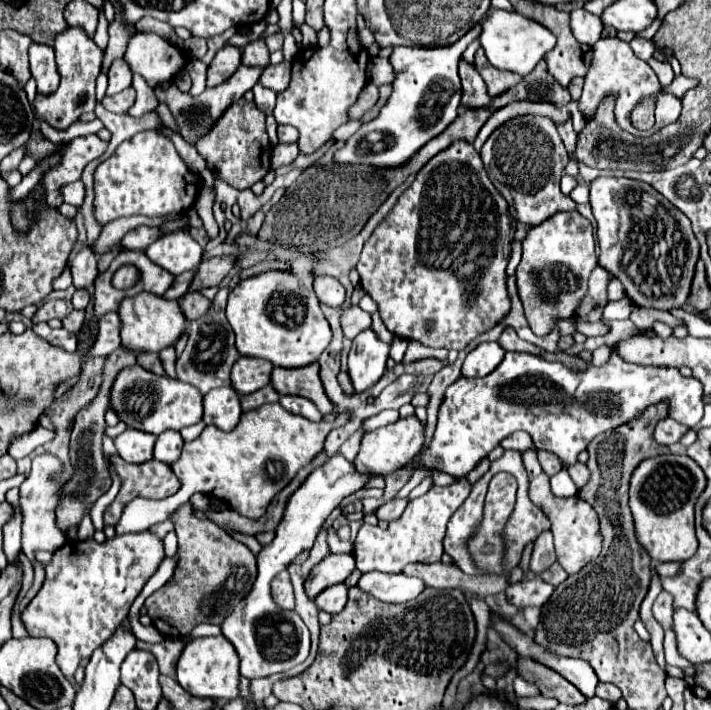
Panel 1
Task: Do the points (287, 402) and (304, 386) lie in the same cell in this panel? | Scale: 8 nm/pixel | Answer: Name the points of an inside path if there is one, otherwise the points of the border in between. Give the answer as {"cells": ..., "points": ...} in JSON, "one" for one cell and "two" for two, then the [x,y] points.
{"cells":"two","points":[[280,395],[293,395],[307,398],[308,401],[315,403],[316,409],[319,409],[319,412],[324,416]]}

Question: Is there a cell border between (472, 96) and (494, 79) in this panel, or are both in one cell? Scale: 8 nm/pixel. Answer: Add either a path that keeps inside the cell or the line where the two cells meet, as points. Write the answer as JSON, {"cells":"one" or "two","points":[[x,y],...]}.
{"cells":"two","points":[[472,64],[485,81],[487,92],[492,99]]}

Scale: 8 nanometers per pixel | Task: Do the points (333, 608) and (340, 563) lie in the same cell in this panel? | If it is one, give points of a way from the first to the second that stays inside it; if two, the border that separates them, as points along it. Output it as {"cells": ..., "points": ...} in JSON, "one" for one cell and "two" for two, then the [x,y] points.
{"cells":"two","points":[[314,599],[320,593],[323,593],[323,590],[326,590],[328,587],[334,586],[335,584],[343,583]]}

